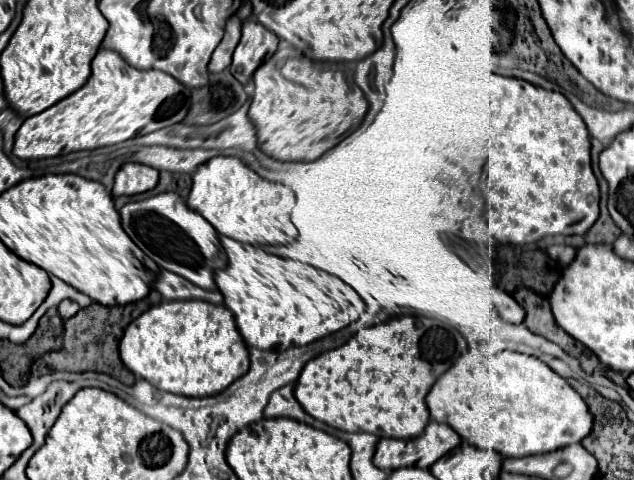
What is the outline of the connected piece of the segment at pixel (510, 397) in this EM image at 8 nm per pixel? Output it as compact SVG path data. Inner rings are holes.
M514 351L484 357L472 369L468 369L468 357L460 357L438 377L426 395L426 405L430 419L450 425L470 445L498 451L504 457L538 455L580 443L592 429L588 405L566 379L540 359Z

